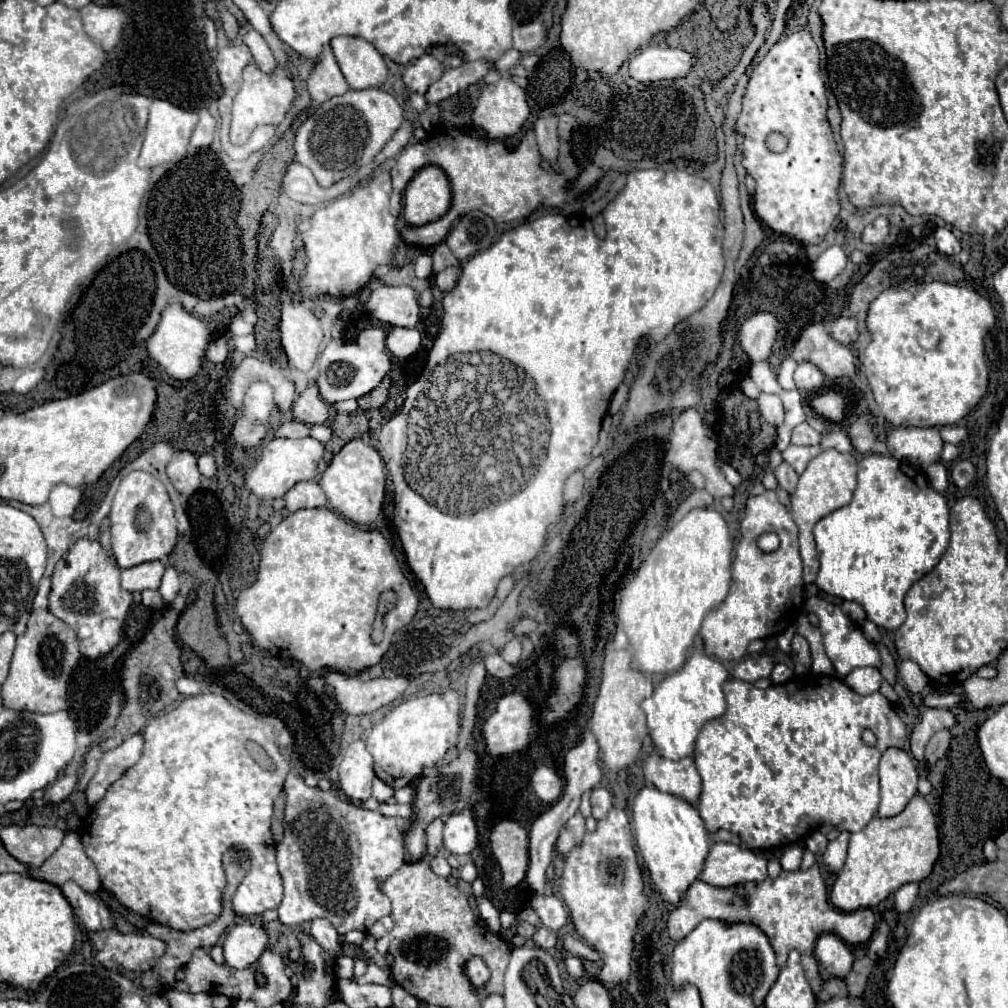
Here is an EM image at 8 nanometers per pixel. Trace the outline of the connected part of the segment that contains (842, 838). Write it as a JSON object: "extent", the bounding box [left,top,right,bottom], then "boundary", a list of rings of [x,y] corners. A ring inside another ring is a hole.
{"extent":[824,832,850,872],"boundary":[[[840,832],[836,840],[832,840],[824,852],[824,862],[832,872],[840,872],[844,862],[846,862],[846,850],[848,850],[848,840],[850,832]]]}

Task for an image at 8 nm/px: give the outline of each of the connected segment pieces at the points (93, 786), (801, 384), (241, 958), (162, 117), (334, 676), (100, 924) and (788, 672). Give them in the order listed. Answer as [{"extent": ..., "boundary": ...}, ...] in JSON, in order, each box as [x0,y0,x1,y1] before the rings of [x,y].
[{"extent":[86,734,144,808],"boundary":[[[136,734],[124,740],[120,746],[104,752],[102,760],[98,762],[98,770],[86,788],[86,804],[90,808],[96,806],[104,798],[108,786],[114,780],[118,780],[130,766],[134,766],[140,760],[142,746],[144,746],[144,740],[142,736]]]},{"extent":[794,362,826,394],"boundary":[[[800,362],[794,372],[794,380],[796,380],[796,388],[802,390],[804,394],[820,392],[826,382],[822,370],[818,370],[818,366],[814,366],[812,362]]]},{"extent":[224,922,268,968],"boundary":[[[250,922],[236,924],[224,938],[224,960],[230,968],[248,968],[268,948],[268,936],[264,928]]]},{"extent":[138,100,198,166],"boundary":[[[154,100],[150,106],[150,118],[148,118],[144,146],[142,146],[138,164],[140,166],[158,166],[164,162],[180,162],[186,156],[188,140],[190,140],[190,134],[192,134],[196,122],[198,122],[196,110],[182,110],[180,106],[174,106],[172,102]]]},{"extent":[324,672,408,716],"boundary":[[[328,672],[324,676],[326,684],[334,688],[336,700],[344,714],[360,716],[374,712],[390,702],[394,702],[408,686],[408,678],[374,678],[362,682],[358,676],[346,676],[338,672]]]},{"extent":[60,882,114,930],"boundary":[[[64,882],[60,886],[64,898],[70,902],[74,908],[76,916],[88,930],[108,930],[114,928],[114,920],[110,912],[100,906],[88,892],[84,892],[76,882]]]},{"extent":[770,664,794,684],"boundary":[[[776,664],[770,674],[770,680],[772,680],[772,684],[784,684],[792,678],[792,674],[794,674],[792,668],[788,668],[786,664]]]}]

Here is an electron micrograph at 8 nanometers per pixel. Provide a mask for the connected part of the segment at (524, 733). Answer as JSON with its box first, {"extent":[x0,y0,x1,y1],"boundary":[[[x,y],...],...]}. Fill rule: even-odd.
{"extent":[484,694,536,754],"boundary":[[[522,694],[500,698],[496,712],[484,724],[484,738],[490,754],[524,750],[536,736],[534,708]]]}

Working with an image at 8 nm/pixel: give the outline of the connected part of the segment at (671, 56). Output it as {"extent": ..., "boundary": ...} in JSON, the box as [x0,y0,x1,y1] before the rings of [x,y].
{"extent":[628,44,692,82],"boundary":[[[648,44],[646,48],[636,50],[628,60],[628,72],[638,82],[658,82],[686,76],[692,66],[692,54],[670,48]]]}

